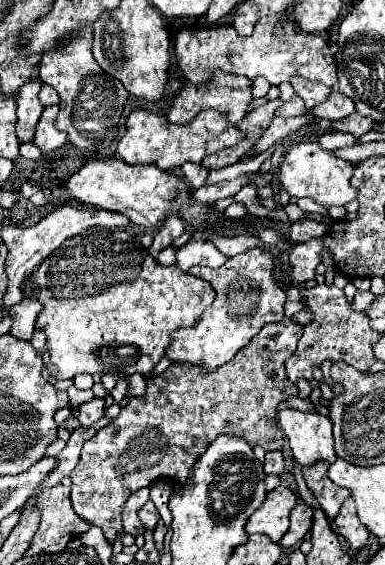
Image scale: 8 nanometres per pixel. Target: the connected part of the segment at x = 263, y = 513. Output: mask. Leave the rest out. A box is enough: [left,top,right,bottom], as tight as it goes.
[245,486,297,542]

